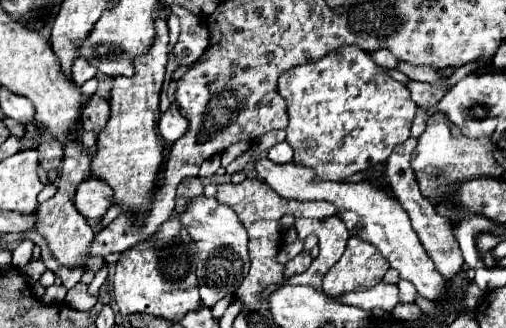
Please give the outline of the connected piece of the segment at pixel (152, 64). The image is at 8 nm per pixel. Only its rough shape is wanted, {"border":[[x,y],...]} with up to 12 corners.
{"border":[[167,21],[113,79],[111,117],[91,173],[113,187],[113,205],[145,213],[165,141],[159,93]]}

